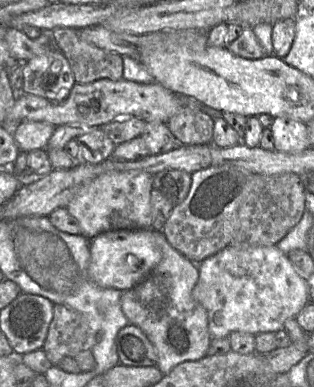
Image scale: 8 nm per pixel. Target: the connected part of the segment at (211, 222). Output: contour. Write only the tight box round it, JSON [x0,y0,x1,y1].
[162,165,251,264]

